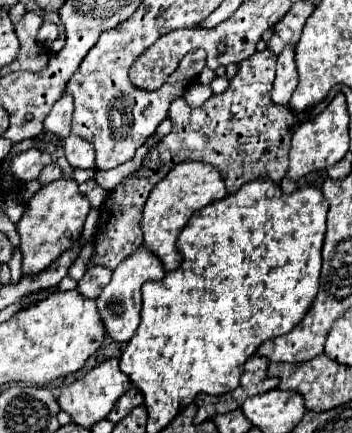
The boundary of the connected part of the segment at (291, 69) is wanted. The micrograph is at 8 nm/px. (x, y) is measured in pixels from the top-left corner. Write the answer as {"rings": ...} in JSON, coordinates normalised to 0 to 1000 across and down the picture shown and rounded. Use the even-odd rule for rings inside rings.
{"rings":[[[827,104],[787,132],[787,178],[770,215],[776,238],[821,242],[821,229],[838,206],[844,206],[844,159],[838,159],[838,109]]]}

